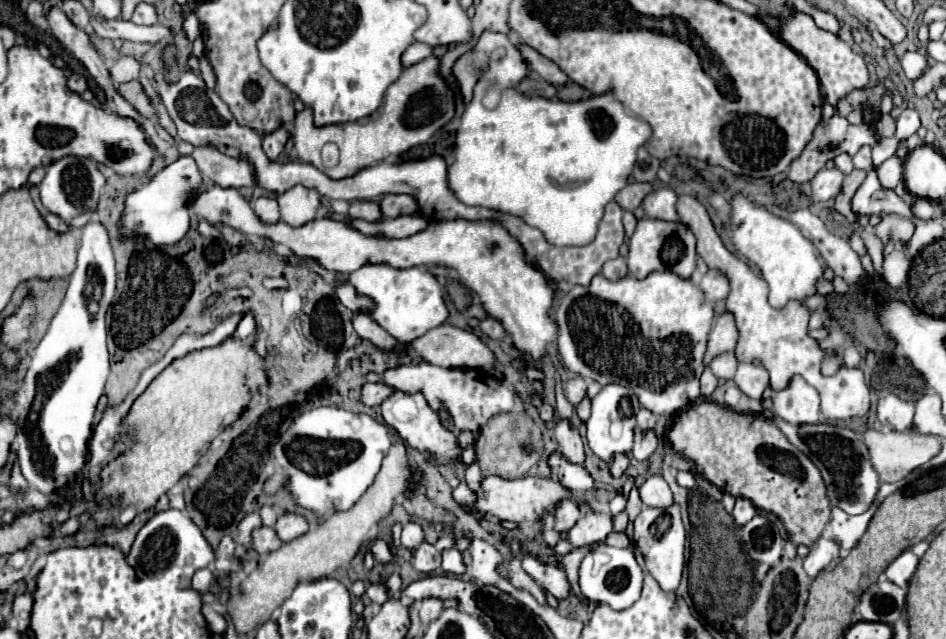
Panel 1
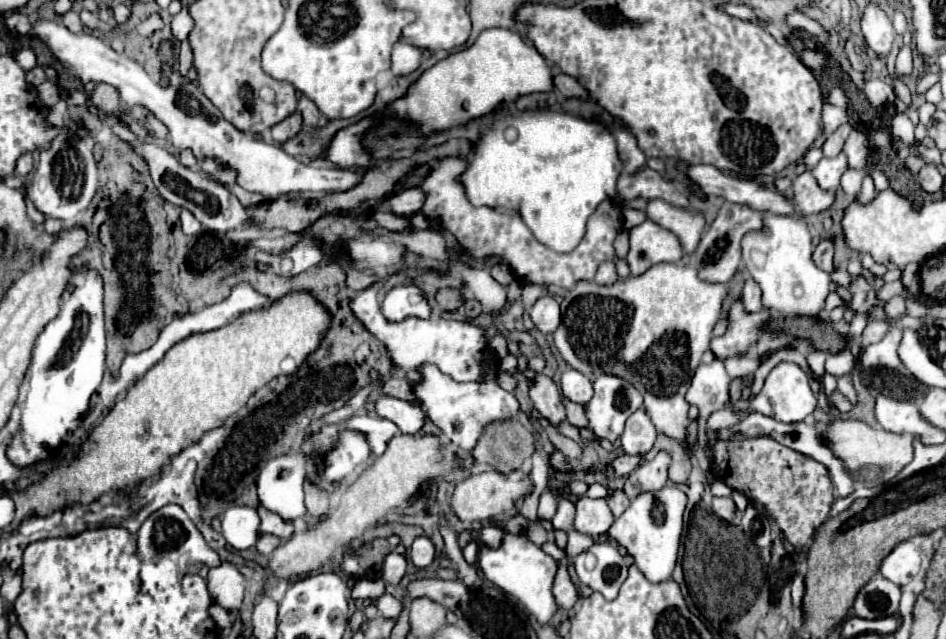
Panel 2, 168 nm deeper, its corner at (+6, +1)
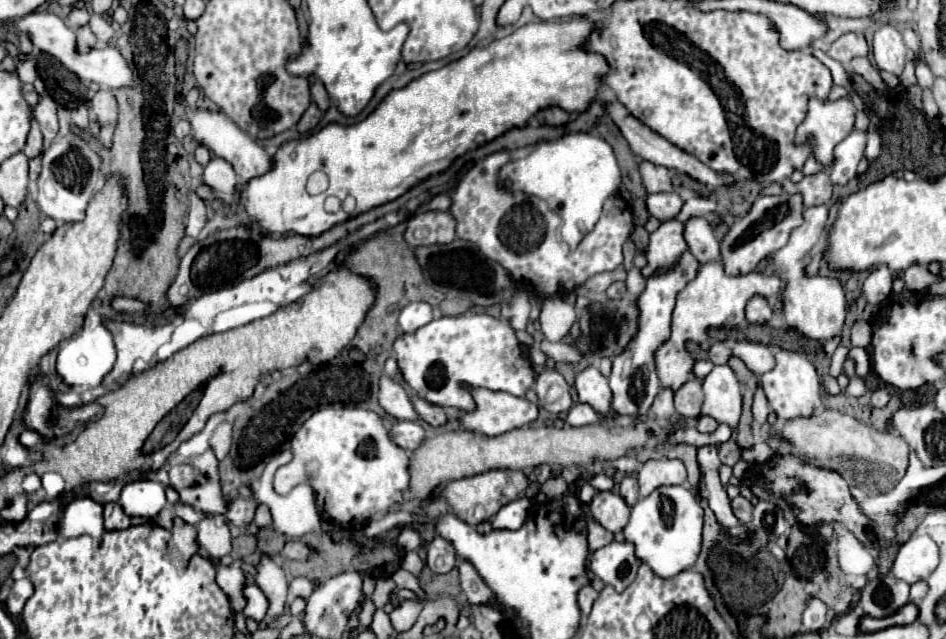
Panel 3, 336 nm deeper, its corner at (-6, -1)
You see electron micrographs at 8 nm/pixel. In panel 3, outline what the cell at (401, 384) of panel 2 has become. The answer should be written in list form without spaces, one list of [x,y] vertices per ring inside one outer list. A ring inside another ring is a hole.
[[[414,396],[412,402],[414,402],[414,408],[420,414],[420,418],[424,418],[430,426],[442,426],[446,422],[446,414],[444,414],[442,406],[436,406],[420,396]]]

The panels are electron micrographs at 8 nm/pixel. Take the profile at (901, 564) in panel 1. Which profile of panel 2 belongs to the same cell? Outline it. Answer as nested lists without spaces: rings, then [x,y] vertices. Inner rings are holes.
[[[912,540],[900,542],[882,562],[880,574],[898,586],[906,586],[922,570],[920,550]]]

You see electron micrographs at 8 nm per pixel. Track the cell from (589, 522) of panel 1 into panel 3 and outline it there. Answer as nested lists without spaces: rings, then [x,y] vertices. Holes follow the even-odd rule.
[[[598,492],[590,502],[590,516],[608,532],[620,532],[630,518],[630,508],[614,492]]]

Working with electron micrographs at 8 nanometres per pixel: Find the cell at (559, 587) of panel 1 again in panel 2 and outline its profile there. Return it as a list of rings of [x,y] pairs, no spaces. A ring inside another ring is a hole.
[[[560,564],[558,568],[558,574],[556,574],[556,580],[554,580],[554,598],[558,602],[560,608],[564,610],[570,610],[574,608],[574,604],[578,602],[578,588],[574,586],[574,582],[570,580],[570,574],[568,574],[568,568],[564,564]]]

